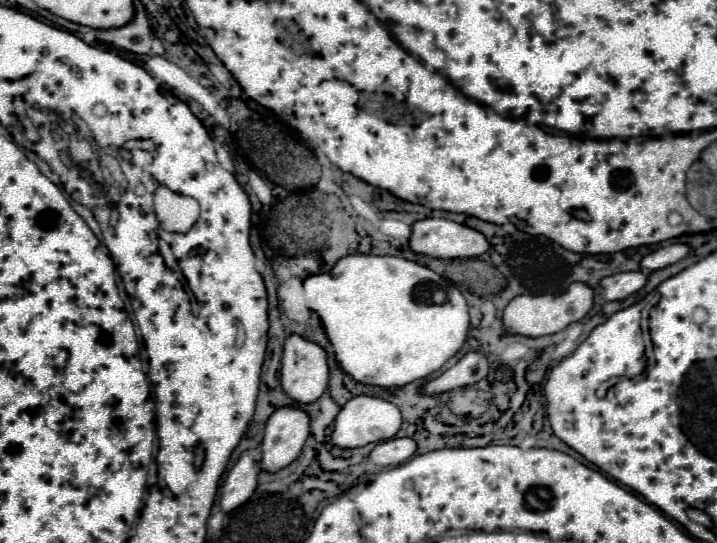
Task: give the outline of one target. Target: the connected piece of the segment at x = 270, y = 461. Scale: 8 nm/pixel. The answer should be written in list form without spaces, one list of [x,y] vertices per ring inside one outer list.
[[[294,405],[276,409],[266,423],[260,465],[268,471],[290,465],[300,455],[308,435],[310,415],[304,409]]]

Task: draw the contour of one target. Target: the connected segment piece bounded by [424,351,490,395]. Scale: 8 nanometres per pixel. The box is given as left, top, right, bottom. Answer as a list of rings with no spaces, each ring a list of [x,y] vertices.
[[[470,351],[448,371],[444,371],[442,375],[428,381],[424,385],[424,393],[434,395],[434,393],[444,393],[444,391],[452,391],[458,387],[474,385],[480,379],[484,379],[488,375],[488,371],[490,371],[488,357],[480,351]]]

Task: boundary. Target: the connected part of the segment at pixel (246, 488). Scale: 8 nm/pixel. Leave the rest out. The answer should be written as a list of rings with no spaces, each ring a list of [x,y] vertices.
[[[244,451],[236,461],[236,465],[226,473],[226,479],[220,489],[220,507],[224,511],[230,511],[246,503],[254,493],[256,483],[258,483],[258,463],[248,451]]]

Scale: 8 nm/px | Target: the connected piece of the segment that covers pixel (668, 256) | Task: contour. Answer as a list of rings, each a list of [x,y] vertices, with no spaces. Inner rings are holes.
[[[672,243],[672,245],[660,247],[660,249],[652,251],[650,255],[646,255],[640,265],[648,271],[656,271],[656,269],[668,267],[668,265],[684,259],[688,255],[688,251],[690,251],[690,247],[686,243]]]

